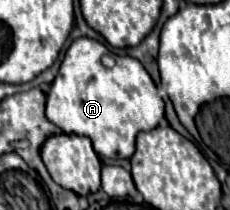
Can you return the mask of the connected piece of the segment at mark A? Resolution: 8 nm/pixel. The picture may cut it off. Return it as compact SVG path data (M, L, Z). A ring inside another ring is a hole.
M76 38L70 44L70 48L66 50L66 56L60 64L60 72L50 86L48 100L46 100L46 118L50 122L54 122L66 134L88 136L92 140L92 146L98 156L122 160L122 158L130 158L134 154L136 134L156 128L158 122L164 118L164 102L158 96L154 80L150 78L146 68L136 58L112 54L102 42L98 42L94 38ZM106 54L116 60L116 64L112 68L104 68L100 62L100 58Z

